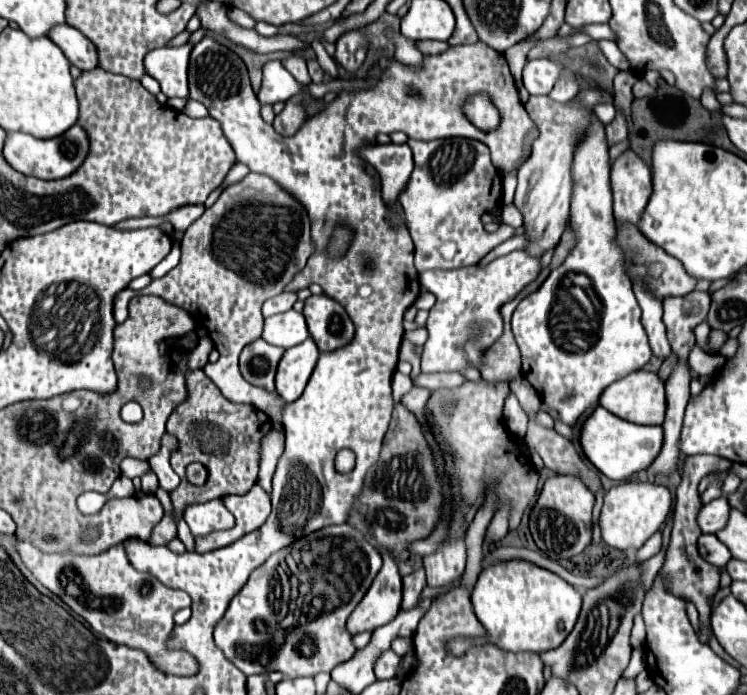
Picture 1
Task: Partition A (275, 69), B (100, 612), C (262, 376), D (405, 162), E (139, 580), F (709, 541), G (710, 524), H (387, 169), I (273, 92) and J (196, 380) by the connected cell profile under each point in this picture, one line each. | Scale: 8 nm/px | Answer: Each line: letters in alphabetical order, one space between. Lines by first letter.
A I
B E
C
D H
F
G
J

